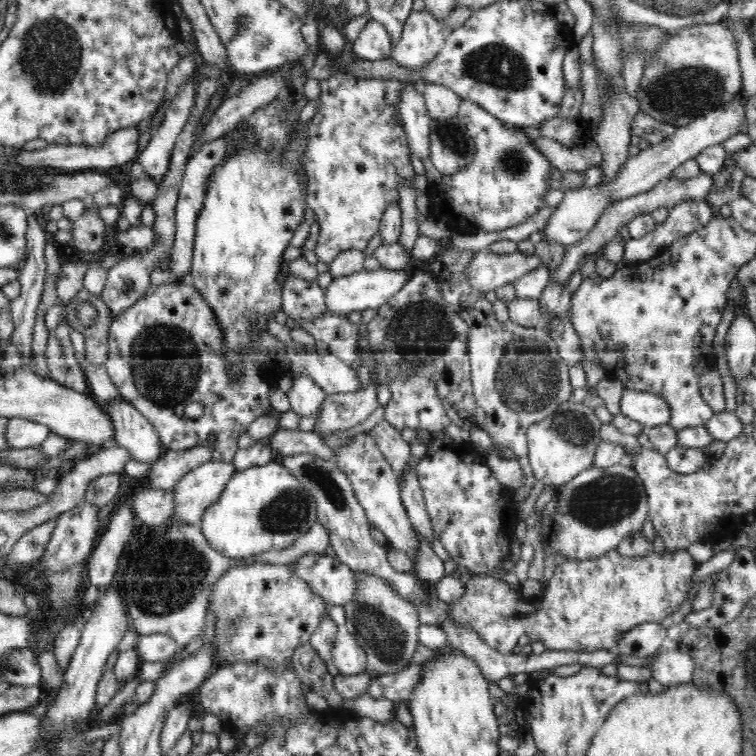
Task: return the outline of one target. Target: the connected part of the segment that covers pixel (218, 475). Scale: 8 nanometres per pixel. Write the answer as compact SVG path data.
M212 460L190 470L172 488L176 502L173 518L184 523L199 523L205 513L221 500L226 484L236 471L232 463Z

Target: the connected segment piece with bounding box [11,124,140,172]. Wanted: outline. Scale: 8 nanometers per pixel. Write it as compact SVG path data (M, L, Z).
M138 124L130 128L122 128L110 134L108 138L98 146L82 146L78 144L48 144L45 148L34 151L19 150L11 158L24 167L42 167L53 171L83 172L85 170L107 171L111 167L121 164L130 164L138 157Z

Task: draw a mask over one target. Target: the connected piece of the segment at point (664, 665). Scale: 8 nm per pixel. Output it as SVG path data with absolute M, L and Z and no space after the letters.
M679 650L661 653L650 667L655 680L664 686L693 682L694 663L692 657Z

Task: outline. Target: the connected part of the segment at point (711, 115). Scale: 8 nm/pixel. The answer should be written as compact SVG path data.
M741 97L728 102L722 108L710 111L706 115L691 120L686 126L677 127L674 134L660 144L651 145L639 154L632 155L618 172L617 178L610 182L600 182L589 188L566 191L562 202L556 206L548 224L542 228L545 239L550 243L564 246L574 244L584 238L595 226L600 216L616 201L647 193L658 182L666 180L683 162L695 158L696 154L712 144L720 144L730 136L740 133L740 128L746 122L745 105Z

